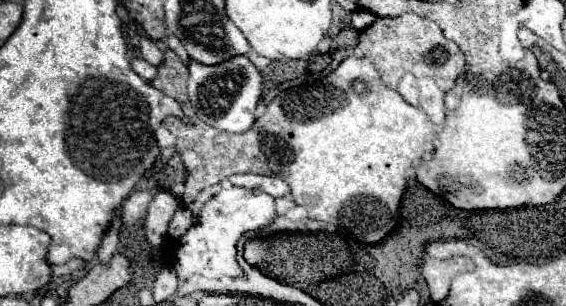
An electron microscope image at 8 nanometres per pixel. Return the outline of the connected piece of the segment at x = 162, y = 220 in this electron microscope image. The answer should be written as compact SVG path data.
M157 189L153 201L149 203L147 209L147 219L145 219L145 231L147 239L153 247L159 247L165 237L167 237L167 227L173 217L173 213L179 207L179 199L173 193L173 189Z

